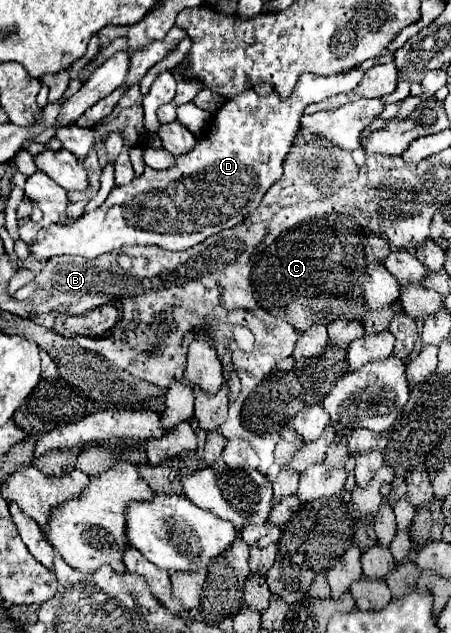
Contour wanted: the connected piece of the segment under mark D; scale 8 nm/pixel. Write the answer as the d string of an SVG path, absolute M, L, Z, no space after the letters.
M356 69L330 77L304 73L300 75L292 95L284 101L276 97L276 91L272 91L266 97L260 97L254 89L248 89L248 93L240 93L240 97L232 97L232 101L226 101L212 117L212 129L206 131L204 141L198 141L196 147L188 151L184 157L174 157L176 161L174 167L158 171L146 165L140 177L134 177L132 183L128 185L114 185L112 193L100 207L82 215L72 225L56 223L50 225L48 229L42 229L38 237L28 245L30 247L28 257L46 261L54 255L66 253L66 255L82 255L86 259L92 259L108 251L122 249L126 245L158 245L168 251L184 251L222 229L234 227L260 205L266 191L282 177L282 163L300 129L300 117L304 115L304 109L310 103L324 101L336 93L354 89L360 83L360 79L362 79L362 71Z

